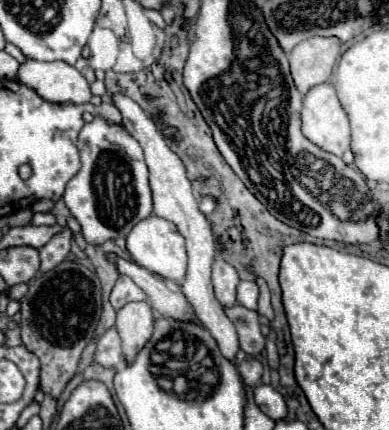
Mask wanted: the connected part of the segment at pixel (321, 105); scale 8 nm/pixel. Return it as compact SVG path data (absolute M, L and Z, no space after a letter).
M322 83L304 95L302 133L320 149L342 157L350 147L348 117L332 85Z

